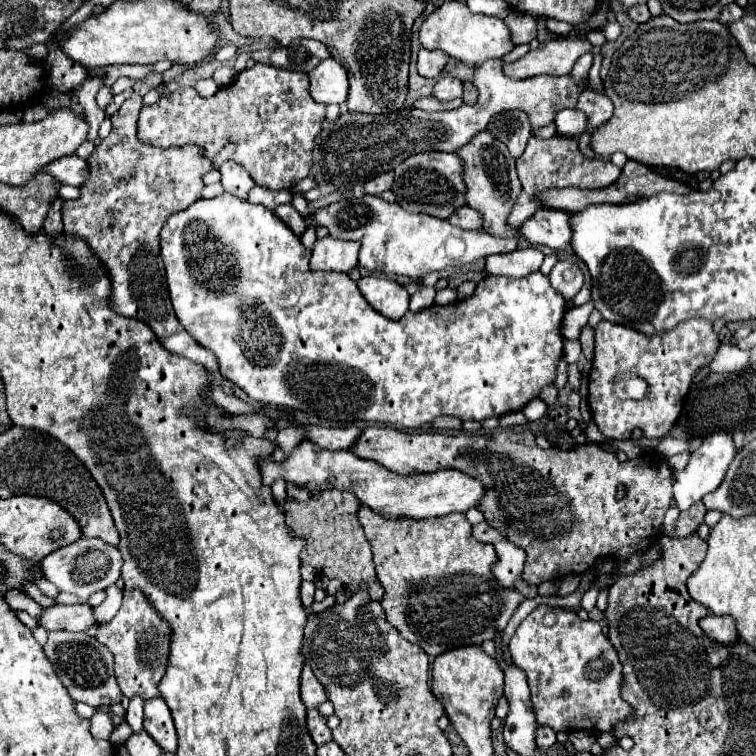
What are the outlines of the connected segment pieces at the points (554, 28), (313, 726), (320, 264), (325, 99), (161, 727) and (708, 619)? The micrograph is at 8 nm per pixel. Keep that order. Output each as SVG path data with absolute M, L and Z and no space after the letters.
M546 20L546 28L554 34L570 34L574 30L572 24L568 22L558 22L558 20Z
M308 708L306 724L308 724L308 732L310 732L312 740L316 742L316 746L322 746L322 744L332 740L332 732L326 726L326 718L322 718L316 708Z
M322 238L316 240L312 258L310 258L310 270L336 270L336 272L350 272L358 266L358 242L342 242L338 238Z
M326 58L310 72L310 94L320 104L344 104L348 98L348 76L342 64Z
M162 698L144 702L144 730L164 752L176 752L176 728L170 708Z
M708 614L698 624L706 632L706 636L712 638L714 642L722 642L722 644L738 642L738 632L736 632L736 624L734 624L732 616Z

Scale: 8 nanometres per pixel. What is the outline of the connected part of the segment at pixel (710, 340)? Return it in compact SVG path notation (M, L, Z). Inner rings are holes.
M692 318L680 322L670 332L658 332L652 336L606 320L602 320L594 330L596 330L596 352L594 352L594 362L590 370L590 382L588 382L588 404L598 430L602 432L604 438L610 440L632 438L632 430L636 428L642 430L646 438L664 438L676 424L676 418L688 396L692 378L700 368L712 362L720 346L720 336L718 332L714 332L712 320Z

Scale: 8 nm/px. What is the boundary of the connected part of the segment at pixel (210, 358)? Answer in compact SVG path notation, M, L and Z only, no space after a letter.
M133 93L127 99L118 112L110 118L112 120L112 132L100 140L96 146L94 156L88 160L90 162L90 178L84 186L80 186L82 196L78 200L66 200L64 202L64 232L70 236L78 236L80 240L90 246L90 250L96 254L96 258L102 262L106 268L106 274L110 276L110 306L112 310L130 316L130 318L140 318L146 322L152 332L158 336L162 346L178 356L184 356L192 362L198 362L210 372L218 372L218 358L198 346L198 342L184 330L184 326L178 322L172 302L166 290L166 278L164 278L164 266L160 258L160 230L164 222L170 218L170 214L184 210L192 202L200 198L202 190L202 174L212 170L212 162L202 156L202 150L196 146L184 146L184 148L154 148L154 146L142 144L137 138L137 121L139 112L143 106L142 96Z

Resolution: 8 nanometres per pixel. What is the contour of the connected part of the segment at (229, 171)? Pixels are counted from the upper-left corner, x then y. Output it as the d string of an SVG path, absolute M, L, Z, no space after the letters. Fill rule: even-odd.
M226 162L224 166L220 166L220 174L222 174L222 186L226 192L238 196L238 198L246 198L248 192L254 188L254 180L252 176L238 164L234 162Z

